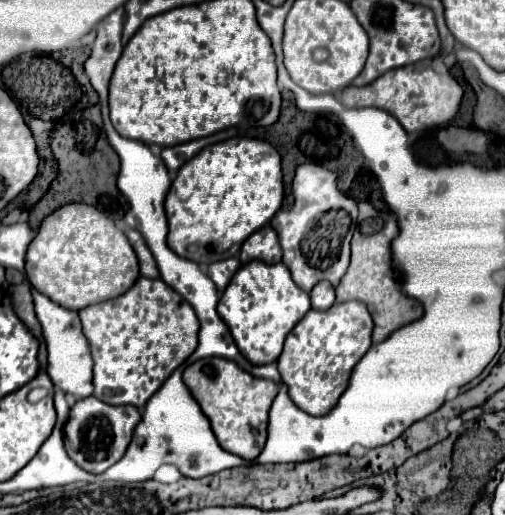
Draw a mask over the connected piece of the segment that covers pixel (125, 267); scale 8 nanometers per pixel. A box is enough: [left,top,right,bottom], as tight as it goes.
[25,204,139,310]

